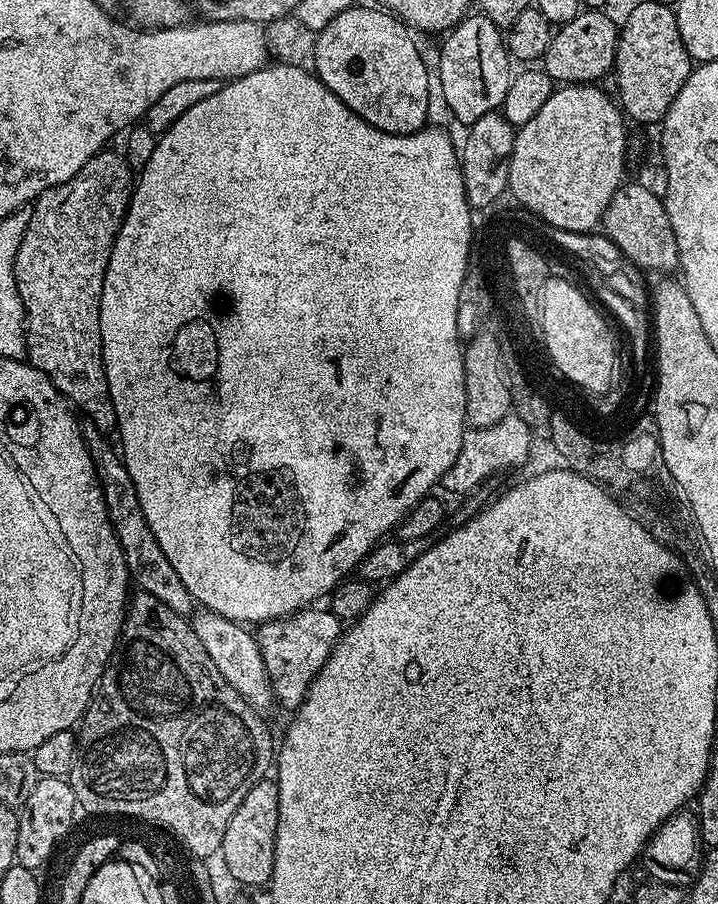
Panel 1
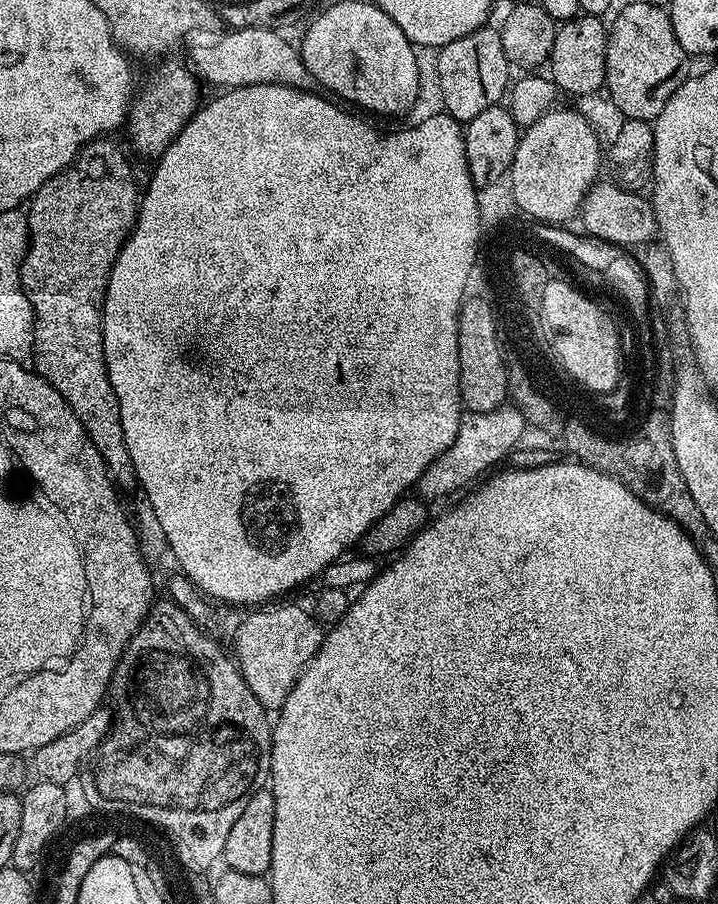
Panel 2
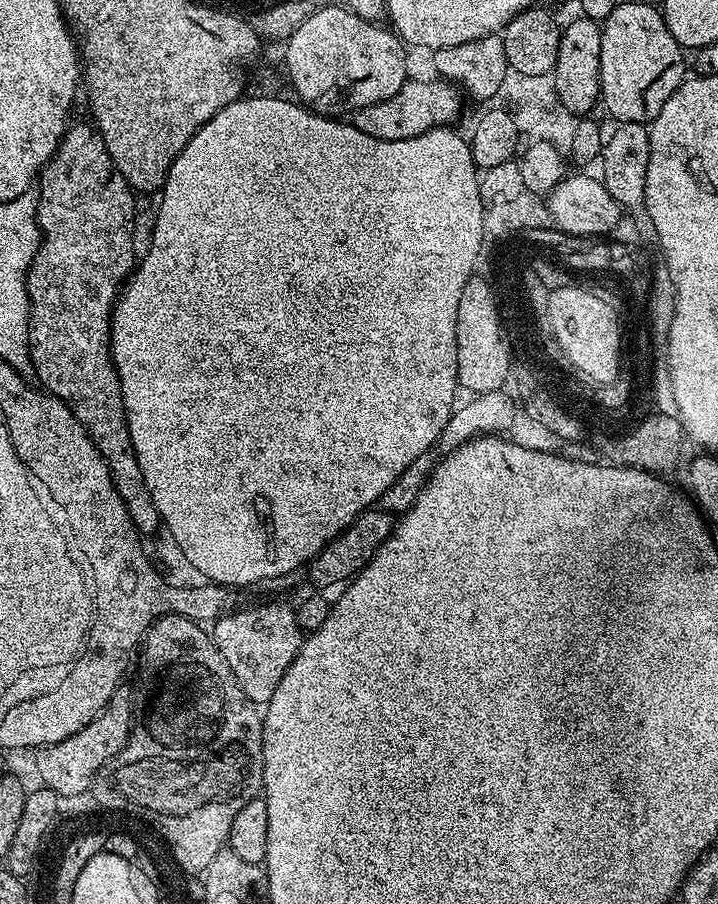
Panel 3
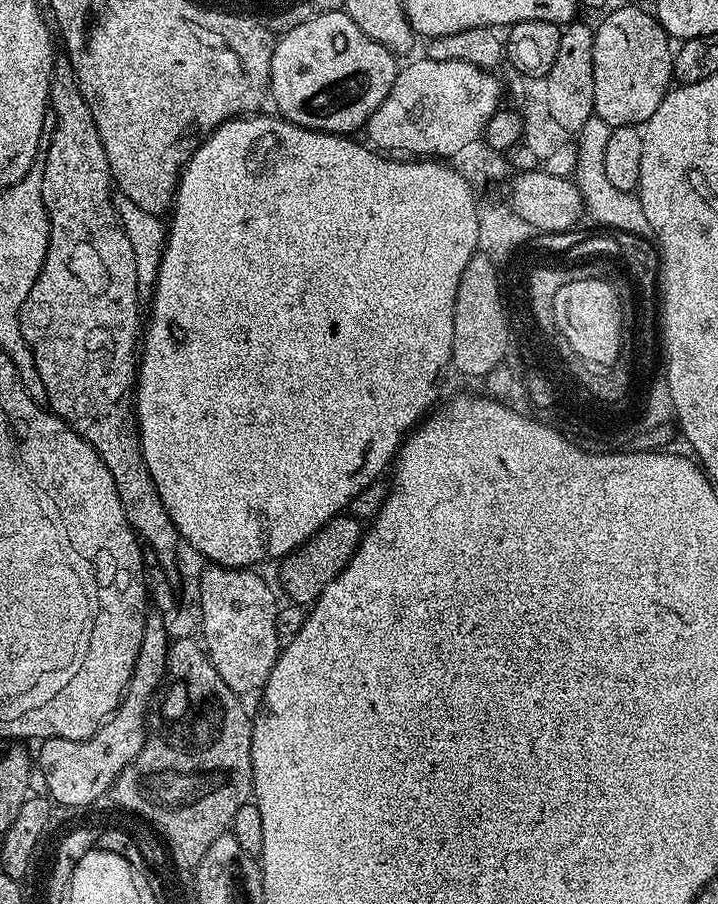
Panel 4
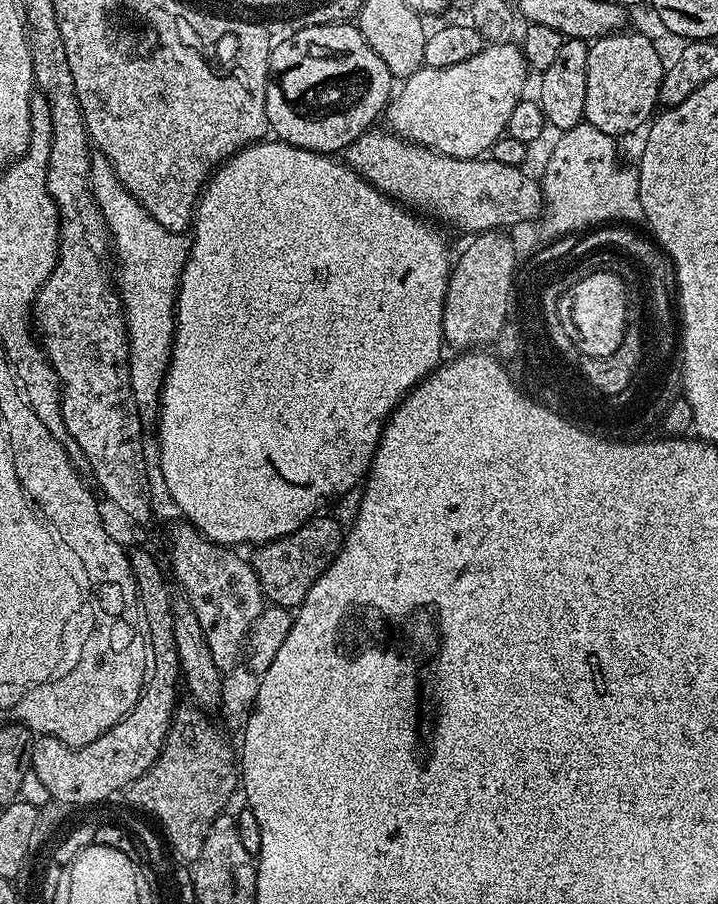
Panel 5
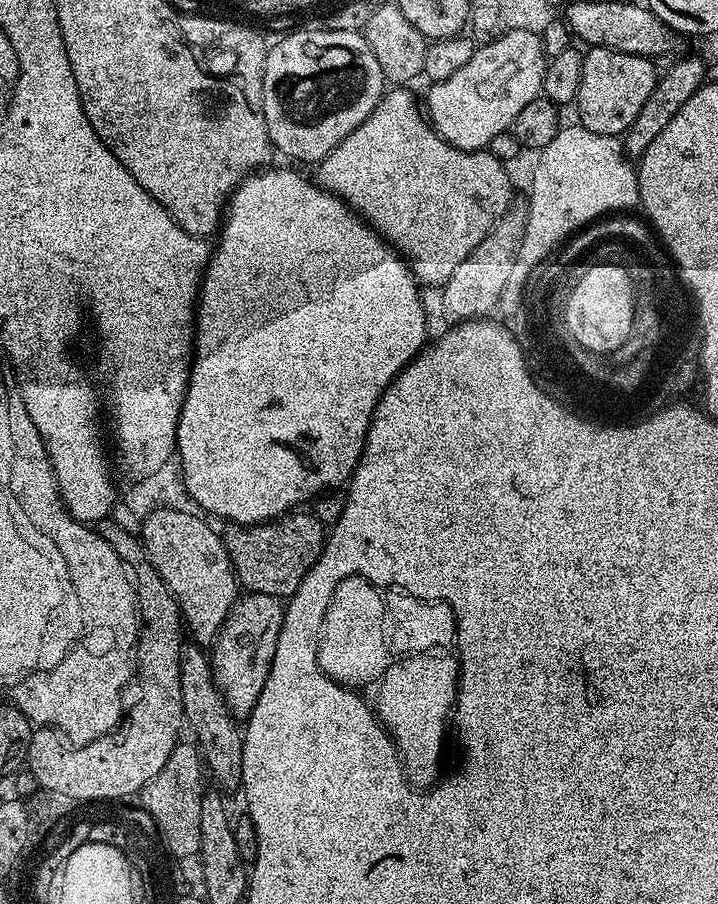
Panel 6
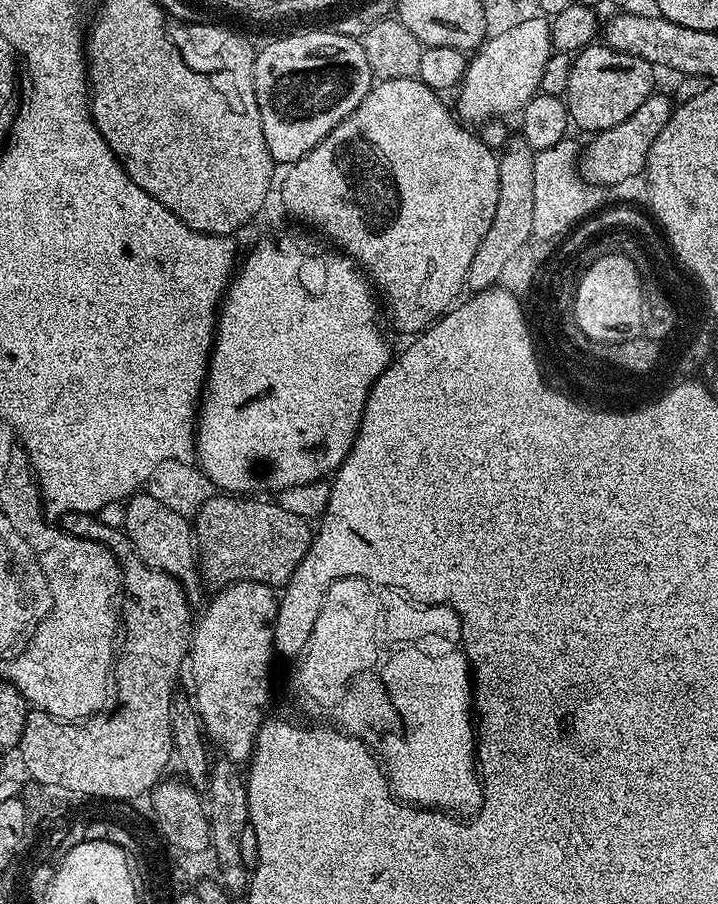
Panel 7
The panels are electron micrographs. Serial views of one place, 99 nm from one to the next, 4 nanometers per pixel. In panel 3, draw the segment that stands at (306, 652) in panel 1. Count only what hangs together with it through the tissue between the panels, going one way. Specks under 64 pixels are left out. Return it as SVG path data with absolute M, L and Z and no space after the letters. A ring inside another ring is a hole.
M260 604L257 608L241 607L215 621L211 625L210 635L216 642L216 649L230 666L242 694L246 694L246 698L250 698L250 702L257 706L266 706L270 702L278 682L282 682L282 674L286 674L290 662L294 662L302 643L302 633L295 611L284 604Z

